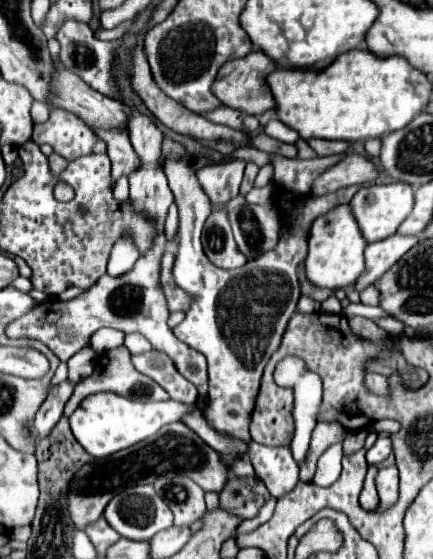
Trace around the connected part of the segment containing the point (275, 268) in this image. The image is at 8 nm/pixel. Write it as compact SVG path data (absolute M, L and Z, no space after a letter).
M171 159L165 165L165 175L169 179L169 187L175 195L175 203L179 207L179 237L177 237L177 259L173 267L175 283L191 293L195 299L183 323L179 323L173 333L177 339L187 343L189 347L201 351L209 363L209 395L207 407L203 415L207 423L219 433L227 433L243 443L251 443L249 423L251 413L255 409L259 381L263 369L271 355L279 349L285 327L295 313L301 289L297 279L297 265L307 255L307 235L311 223L337 207L339 203L349 203L351 197L359 191L357 185L343 187L333 191L331 195L313 195L307 193L303 201L295 201L295 193L275 193L275 203L279 207L279 215L283 227L279 231L279 243L275 251L267 251L267 255L259 255L259 259L247 261L239 269L223 271L215 267L203 253L199 243L199 231L209 217L209 197L201 189L189 159L177 161Z

